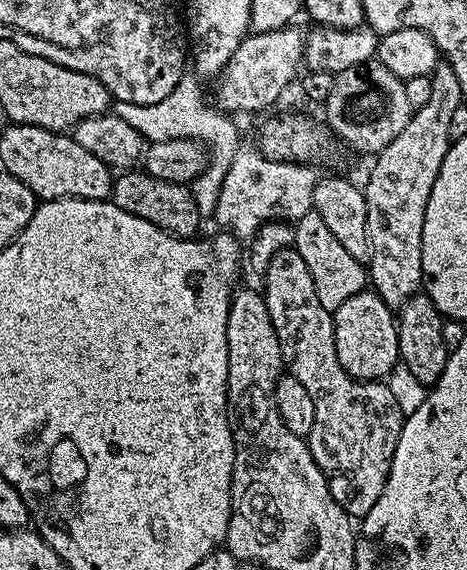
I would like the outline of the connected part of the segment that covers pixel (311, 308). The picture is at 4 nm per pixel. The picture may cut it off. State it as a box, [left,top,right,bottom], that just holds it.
[261,250,404,514]

